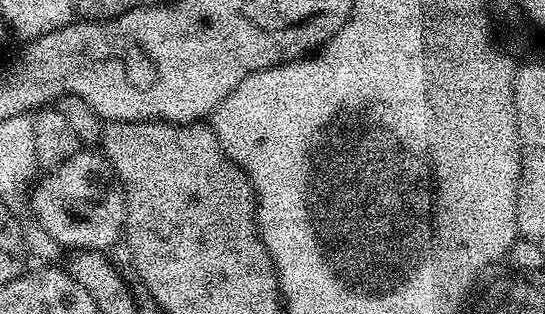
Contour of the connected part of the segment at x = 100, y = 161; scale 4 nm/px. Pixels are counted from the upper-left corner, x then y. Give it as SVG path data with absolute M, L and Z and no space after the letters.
M77 151L65 164L51 169L45 175L48 177L30 192L39 227L45 228L65 249L108 250L124 231L124 205L118 202L117 177L109 161L92 152L95 151Z

